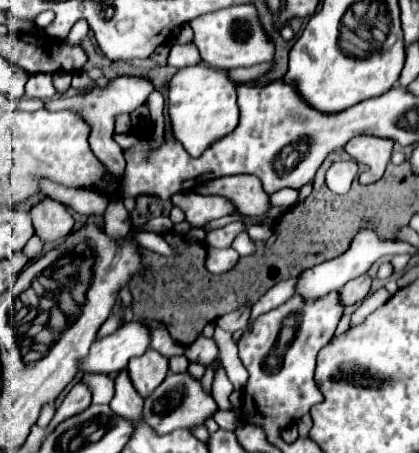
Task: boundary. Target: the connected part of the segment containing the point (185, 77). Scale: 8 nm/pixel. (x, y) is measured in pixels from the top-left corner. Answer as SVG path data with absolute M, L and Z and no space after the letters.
M203 63L177 69L177 73L169 81L167 109L173 137L185 147L191 157L199 157L217 139L225 137L237 127L239 107L235 95L235 81L227 77L227 71L211 69Z

